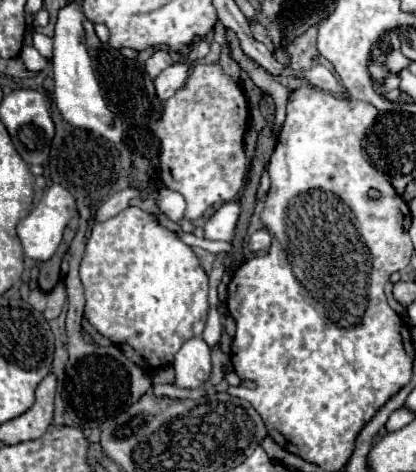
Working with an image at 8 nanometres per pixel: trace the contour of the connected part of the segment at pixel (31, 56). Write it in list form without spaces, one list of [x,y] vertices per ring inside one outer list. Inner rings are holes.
[[[24,47],[22,53],[20,53],[20,57],[22,57],[26,69],[30,69],[30,71],[42,71],[42,69],[46,69],[48,63],[50,63],[50,61],[44,59],[44,57],[38,53],[38,49],[34,49],[34,47]]]

